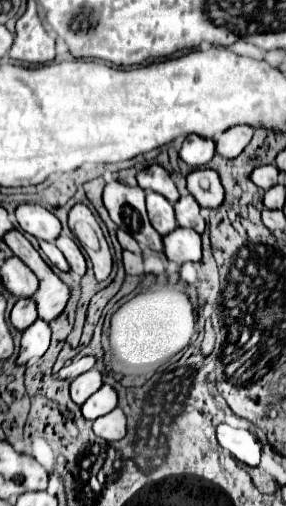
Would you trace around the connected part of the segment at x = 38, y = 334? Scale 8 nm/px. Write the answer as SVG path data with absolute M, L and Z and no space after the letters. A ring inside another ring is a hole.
M38 319L34 325L30 325L22 333L22 347L20 347L16 363L26 365L28 361L42 357L48 345L50 345L50 327L46 321Z

